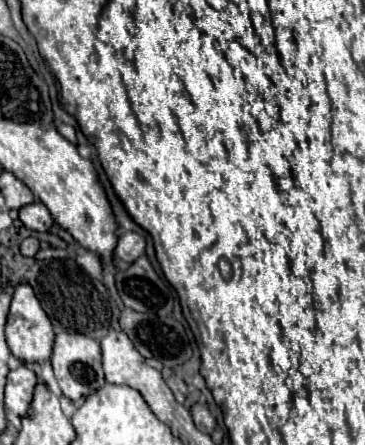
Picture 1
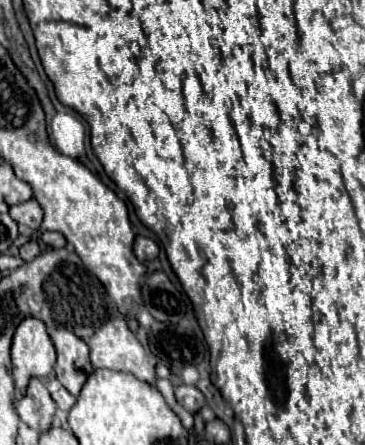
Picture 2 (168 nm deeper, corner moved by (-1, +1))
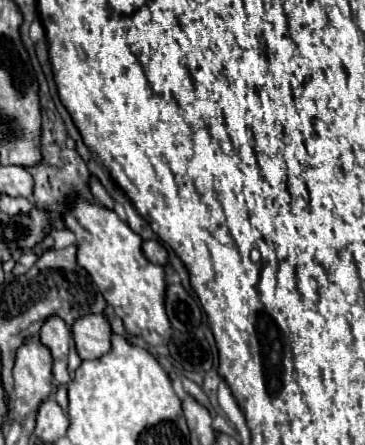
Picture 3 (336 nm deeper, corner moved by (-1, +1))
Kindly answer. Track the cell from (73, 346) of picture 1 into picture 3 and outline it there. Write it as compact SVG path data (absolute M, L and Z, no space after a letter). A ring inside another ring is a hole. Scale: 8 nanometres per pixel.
M51 316L51 320L47 320L39 332L41 342L51 350L53 356L53 376L59 384L69 384L71 382L71 372L67 368L67 354L69 354L69 346L71 346L71 330L67 328L67 324L63 324L63 320L59 320L57 316Z

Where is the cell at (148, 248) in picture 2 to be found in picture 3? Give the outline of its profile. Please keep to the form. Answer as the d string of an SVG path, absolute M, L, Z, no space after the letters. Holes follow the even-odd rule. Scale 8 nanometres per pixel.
M147 240L143 242L143 254L149 262L153 264L165 264L167 262L167 250L161 246L157 240Z

